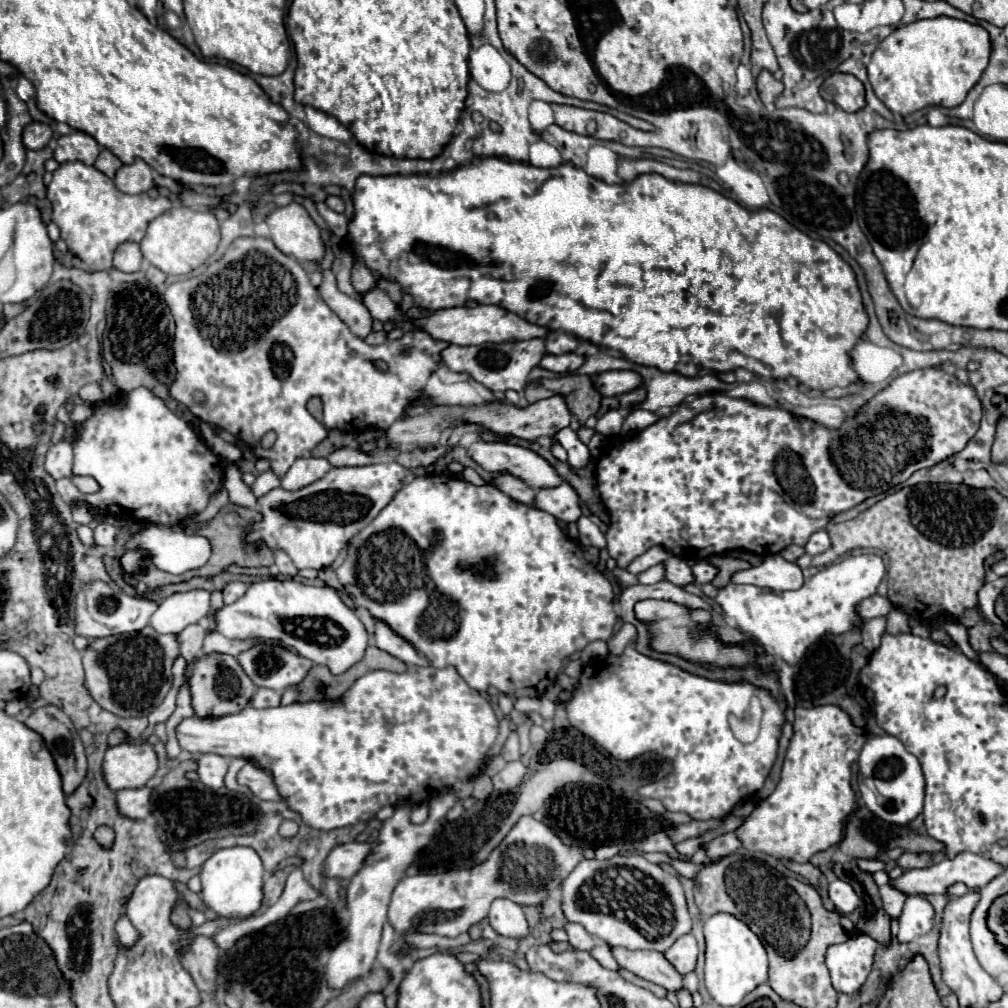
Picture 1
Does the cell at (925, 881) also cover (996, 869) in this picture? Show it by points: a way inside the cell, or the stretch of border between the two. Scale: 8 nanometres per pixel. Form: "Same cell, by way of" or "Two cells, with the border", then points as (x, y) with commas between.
Same cell, by way of (960, 874)

